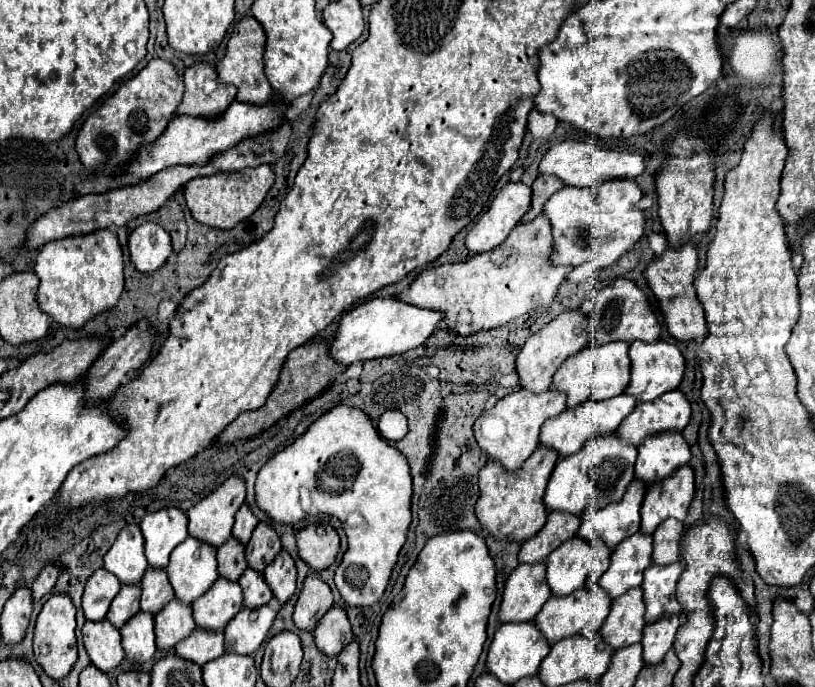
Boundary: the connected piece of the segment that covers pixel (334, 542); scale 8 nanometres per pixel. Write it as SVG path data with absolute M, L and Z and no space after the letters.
M309 525L297 531L295 537L299 547L299 557L313 571L323 571L335 563L335 555L339 551L339 535L331 525L321 525L321 535L317 525Z

